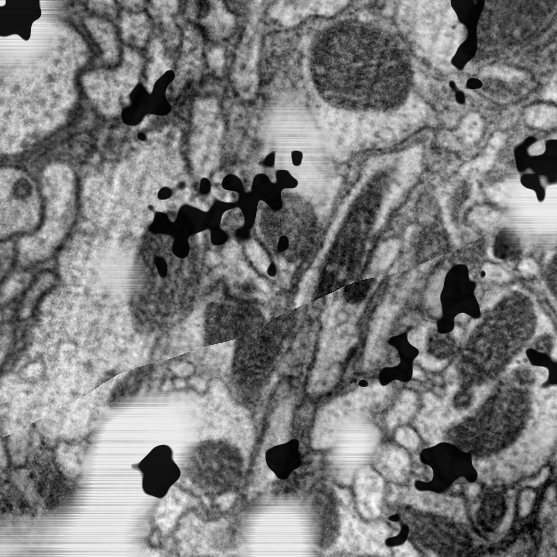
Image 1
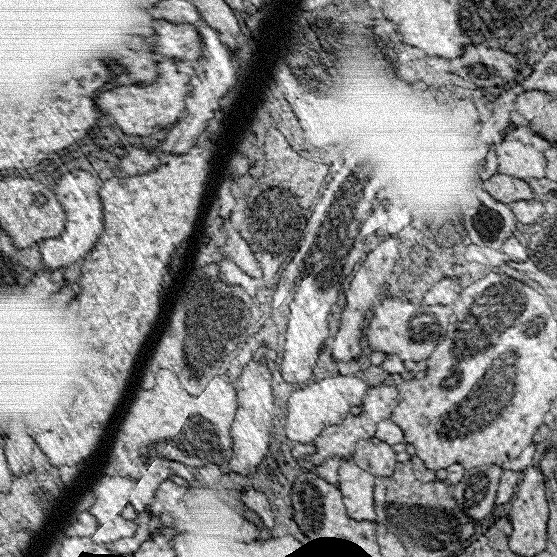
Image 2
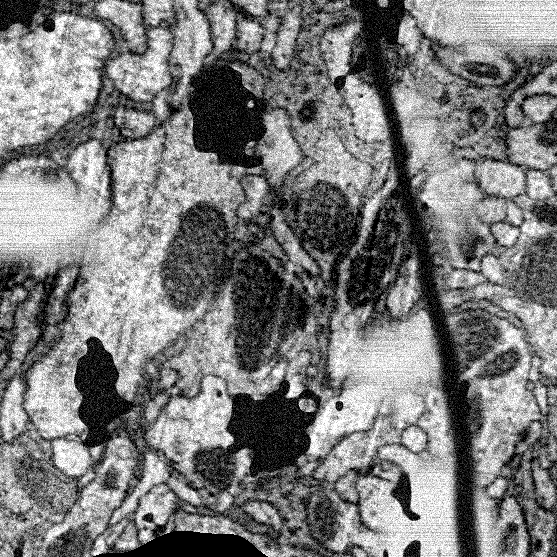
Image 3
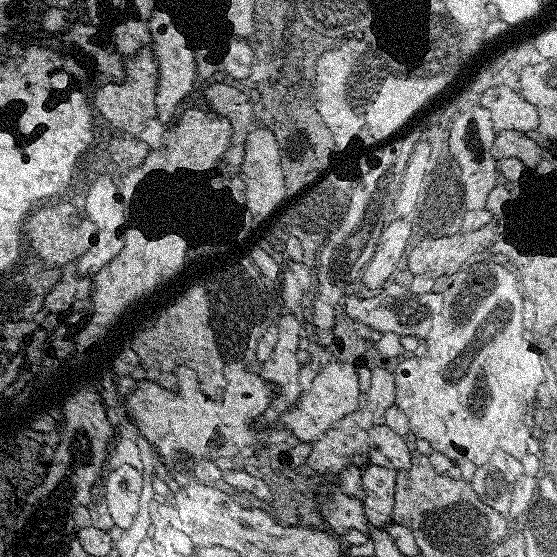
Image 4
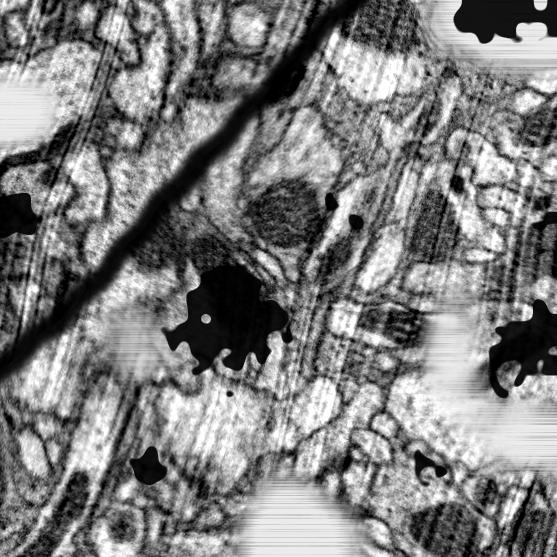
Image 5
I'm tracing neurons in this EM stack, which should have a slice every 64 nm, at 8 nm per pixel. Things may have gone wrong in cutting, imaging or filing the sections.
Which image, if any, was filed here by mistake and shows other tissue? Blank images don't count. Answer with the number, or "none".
none

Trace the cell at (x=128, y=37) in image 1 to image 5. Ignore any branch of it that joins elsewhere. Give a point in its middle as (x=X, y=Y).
(x=147, y=13)

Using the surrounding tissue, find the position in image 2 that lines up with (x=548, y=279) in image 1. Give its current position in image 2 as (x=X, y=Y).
(x=538, y=263)

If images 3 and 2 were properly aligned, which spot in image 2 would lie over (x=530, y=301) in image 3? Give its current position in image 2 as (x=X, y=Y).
(x=551, y=274)

